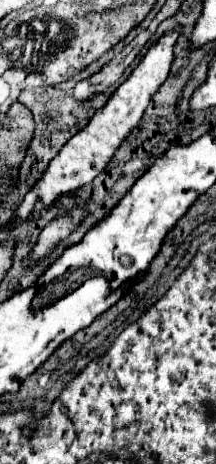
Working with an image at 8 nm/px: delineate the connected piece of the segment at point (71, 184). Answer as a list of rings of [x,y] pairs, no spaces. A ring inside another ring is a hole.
[[[174,28],[170,32],[166,32],[164,36],[158,38],[156,44],[150,46],[150,50],[146,52],[146,56],[140,60],[138,68],[132,70],[132,74],[126,78],[126,82],[122,82],[116,92],[108,98],[108,102],[104,104],[102,110],[98,110],[92,120],[88,122],[88,126],[84,130],[80,130],[76,136],[72,136],[66,146],[60,150],[60,154],[48,164],[44,176],[38,180],[38,184],[26,194],[24,202],[20,204],[16,216],[24,222],[28,220],[32,206],[36,202],[36,198],[40,198],[44,204],[54,202],[58,196],[72,192],[88,182],[92,182],[110,162],[110,158],[114,156],[114,152],[118,150],[118,146],[122,144],[122,140],[130,134],[130,130],[134,126],[138,126],[152,94],[158,90],[158,86],[168,78],[170,74],[170,66],[176,58],[174,54],[174,46],[178,44],[180,38],[180,28]]]

